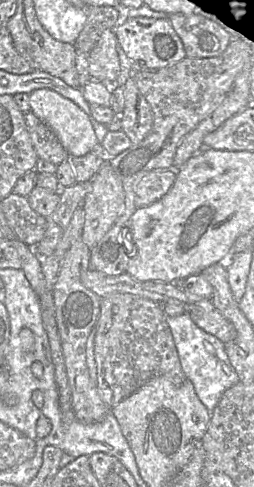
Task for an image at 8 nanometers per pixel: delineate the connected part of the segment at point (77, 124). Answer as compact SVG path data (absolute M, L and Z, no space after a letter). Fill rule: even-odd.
M38 89L29 94L31 111L56 135L70 157L83 156L99 143L89 116L72 100L50 89Z

